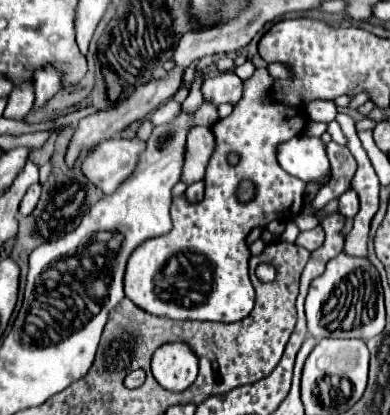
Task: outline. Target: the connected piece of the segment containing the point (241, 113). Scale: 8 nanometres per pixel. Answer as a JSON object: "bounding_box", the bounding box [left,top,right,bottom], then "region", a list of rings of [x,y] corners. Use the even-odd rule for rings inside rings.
{"bounding_box":[125,68,307,322],"region":[[[257,68],[255,74],[243,82],[243,96],[241,100],[235,104],[233,112],[227,116],[227,118],[219,118],[217,124],[213,124],[213,136],[215,136],[215,150],[209,158],[209,164],[207,164],[207,172],[205,172],[205,196],[201,202],[197,204],[191,204],[187,202],[183,196],[175,198],[173,200],[173,212],[171,212],[171,218],[173,218],[173,230],[165,236],[159,236],[159,238],[153,238],[153,240],[147,240],[145,244],[141,244],[141,248],[137,248],[137,252],[133,252],[133,256],[129,258],[129,264],[127,264],[127,272],[125,272],[125,296],[137,304],[139,308],[143,308],[145,312],[151,312],[155,316],[163,316],[163,318],[173,318],[173,320],[213,320],[213,322],[239,322],[243,318],[247,318],[253,310],[253,304],[255,304],[255,290],[251,286],[251,280],[249,280],[249,274],[247,274],[247,262],[249,262],[249,248],[245,246],[245,238],[247,234],[253,230],[253,228],[263,228],[267,226],[271,220],[291,220],[295,218],[297,214],[301,214],[303,210],[303,192],[305,192],[305,182],[287,174],[279,162],[277,162],[277,146],[295,138],[295,136],[301,136],[303,134],[303,126],[307,122],[307,118],[303,116],[303,110],[299,106],[287,106],[283,102],[277,102],[273,96],[269,96],[269,92],[273,92],[273,84],[275,84],[275,78],[269,74],[267,68]],[[235,152],[239,156],[239,162],[237,164],[229,164],[229,154]],[[247,180],[251,184],[255,184],[255,196],[249,200],[249,202],[241,202],[239,200],[239,184]]]}

